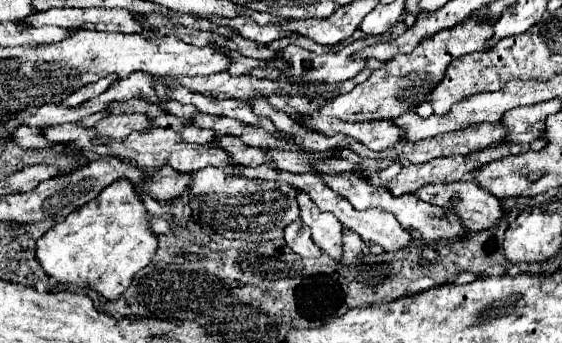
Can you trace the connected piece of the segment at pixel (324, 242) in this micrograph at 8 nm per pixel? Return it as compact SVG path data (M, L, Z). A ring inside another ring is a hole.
M296 191L300 205L300 219L312 229L314 243L334 259L342 255L342 225L332 213L322 213L306 193Z

